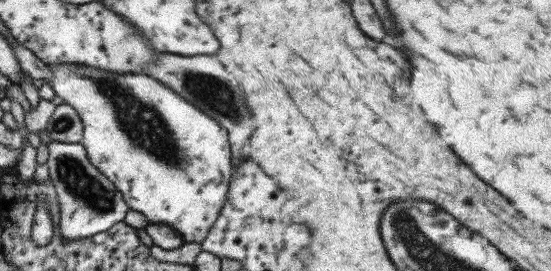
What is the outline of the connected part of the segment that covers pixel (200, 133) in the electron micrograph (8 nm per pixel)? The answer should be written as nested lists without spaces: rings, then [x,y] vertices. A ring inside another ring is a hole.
[[[58,64],[46,68],[52,72],[48,84],[52,86],[54,94],[62,98],[62,104],[70,104],[82,120],[84,132],[80,144],[84,146],[90,164],[110,180],[110,184],[122,194],[126,206],[144,214],[150,224],[164,224],[174,228],[184,244],[200,244],[220,216],[230,188],[234,162],[230,156],[232,150],[226,140],[226,130],[222,130],[194,104],[186,102],[174,90],[166,88],[162,82],[150,76],[120,76],[82,64]]]

